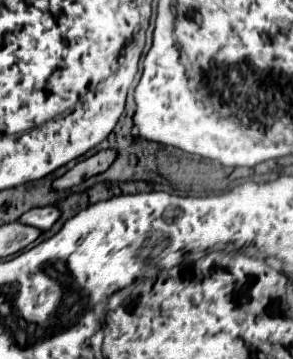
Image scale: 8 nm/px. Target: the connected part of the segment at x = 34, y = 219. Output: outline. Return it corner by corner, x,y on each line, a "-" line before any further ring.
45,205
45,207
35,207
35,209
29,209
27,213
23,213
19,217
19,223
25,223
25,225
45,231
45,229
51,229
51,225
57,221
57,217
59,217
57,207

